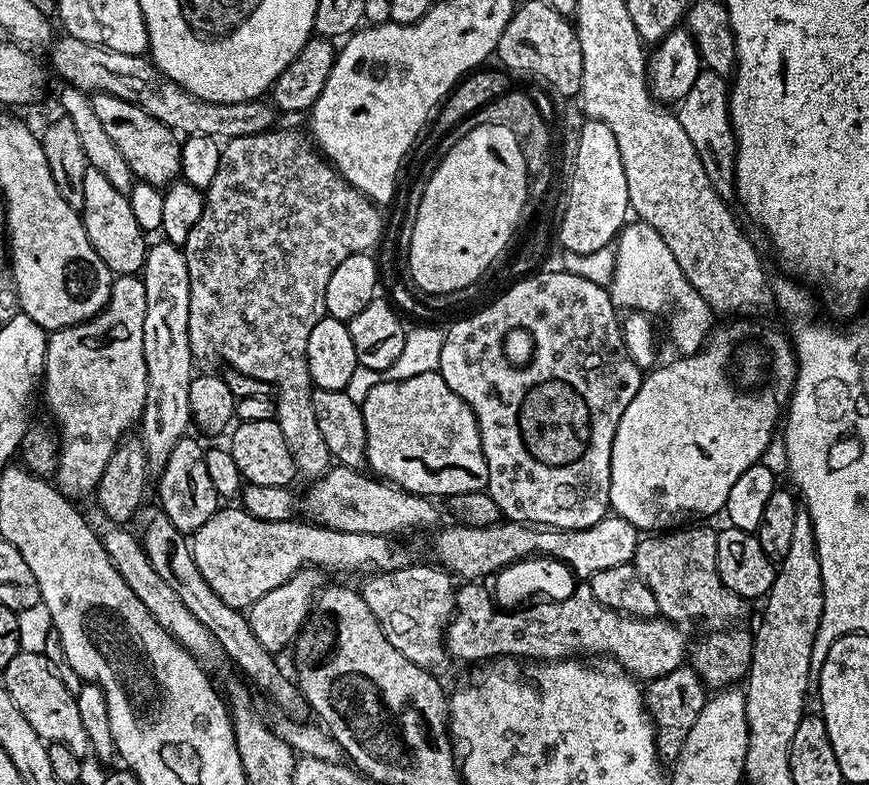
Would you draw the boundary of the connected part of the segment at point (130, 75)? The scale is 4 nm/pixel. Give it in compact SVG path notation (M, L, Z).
M67 34L61 37L60 41L57 39L51 45L52 68L64 79L65 85L79 88L80 91L89 94L114 94L114 98L122 98L138 106L146 114L150 114L150 118L158 118L158 122L162 122L177 134L183 134L185 137L214 136L229 141L267 132L277 123L275 120L278 119L278 113L267 99L230 104L199 100L194 98L194 94L182 90L182 86L166 78L166 74L159 72L147 55L118 54L118 50L82 42L82 38L74 38Z

